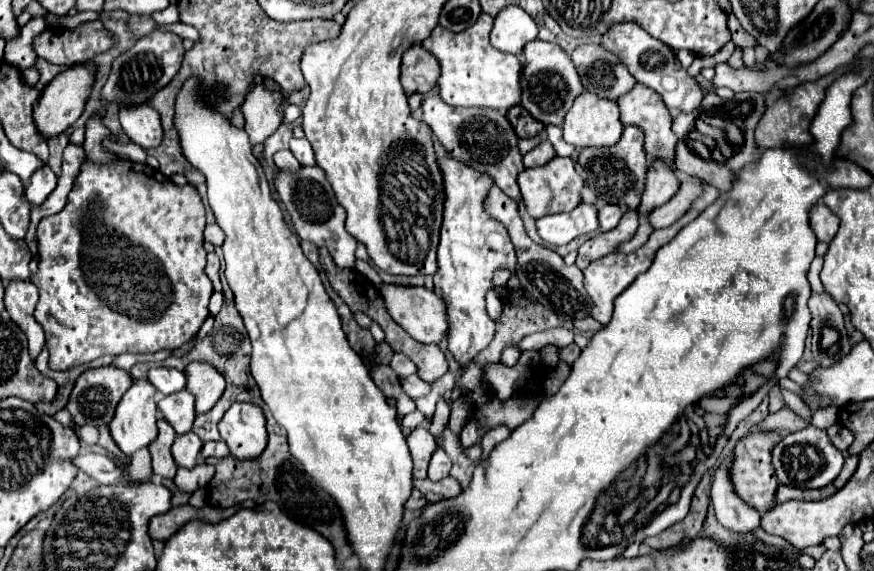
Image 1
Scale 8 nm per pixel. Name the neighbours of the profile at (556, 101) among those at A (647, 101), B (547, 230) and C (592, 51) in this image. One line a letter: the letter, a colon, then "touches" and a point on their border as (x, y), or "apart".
A: apart
B: apart
C: touches (577, 72)

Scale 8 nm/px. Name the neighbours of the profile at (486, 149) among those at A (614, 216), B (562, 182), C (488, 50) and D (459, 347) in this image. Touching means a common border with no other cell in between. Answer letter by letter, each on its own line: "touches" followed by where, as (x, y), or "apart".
A: apart
B: touches (517, 182)
C: touches (470, 106)
D: touches (471, 168)

